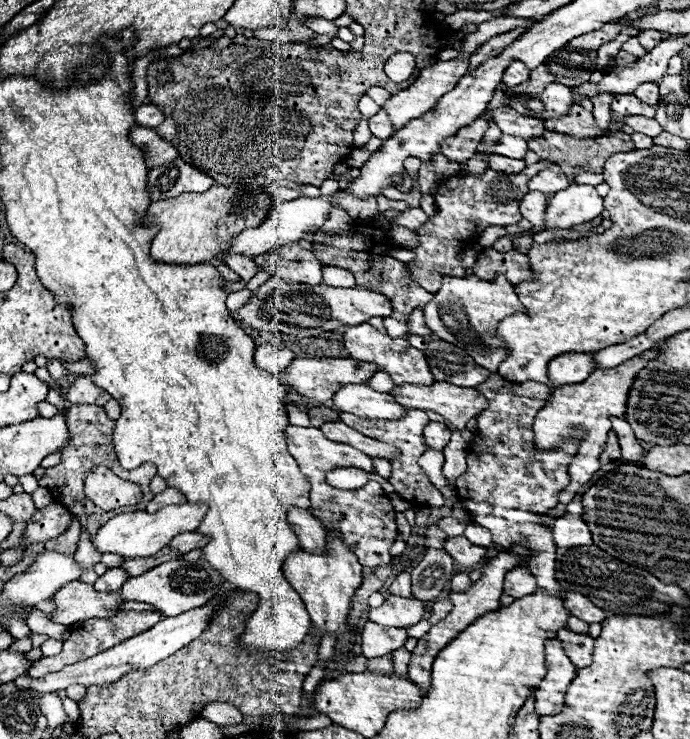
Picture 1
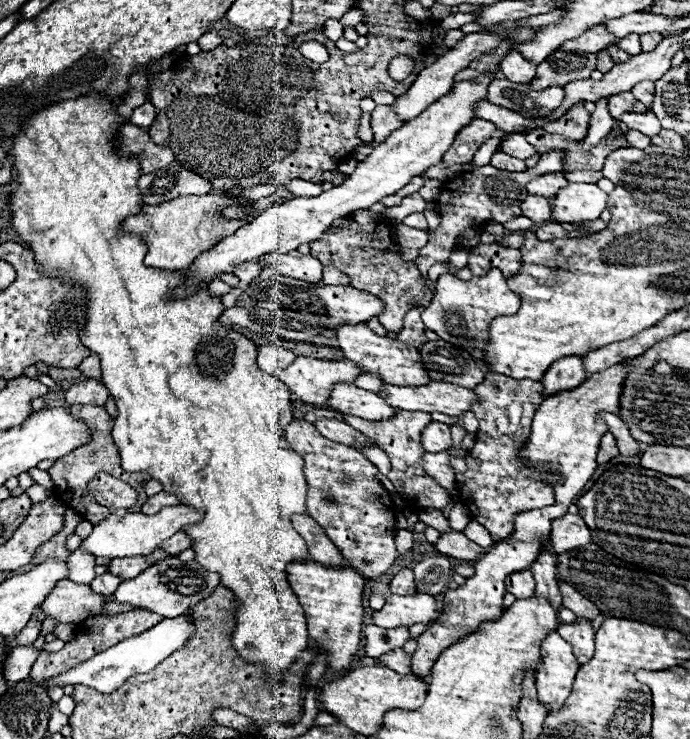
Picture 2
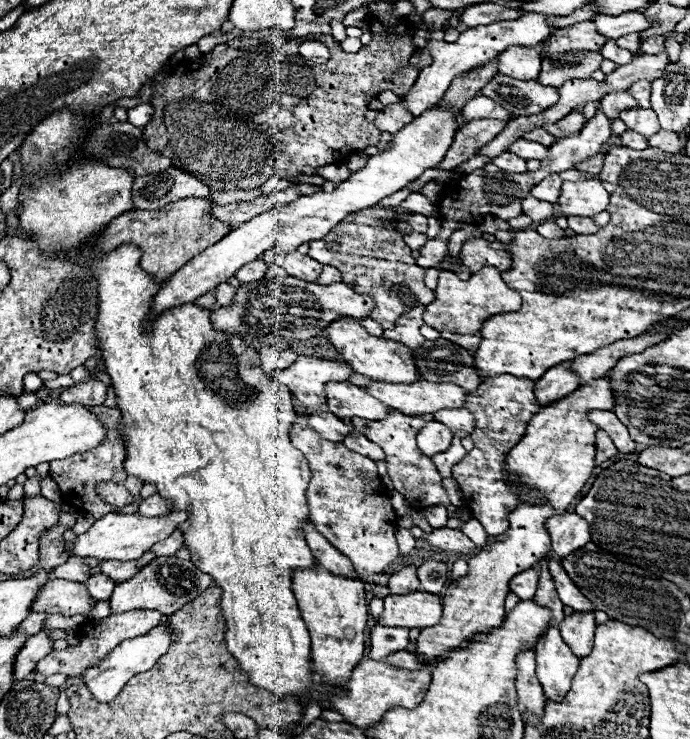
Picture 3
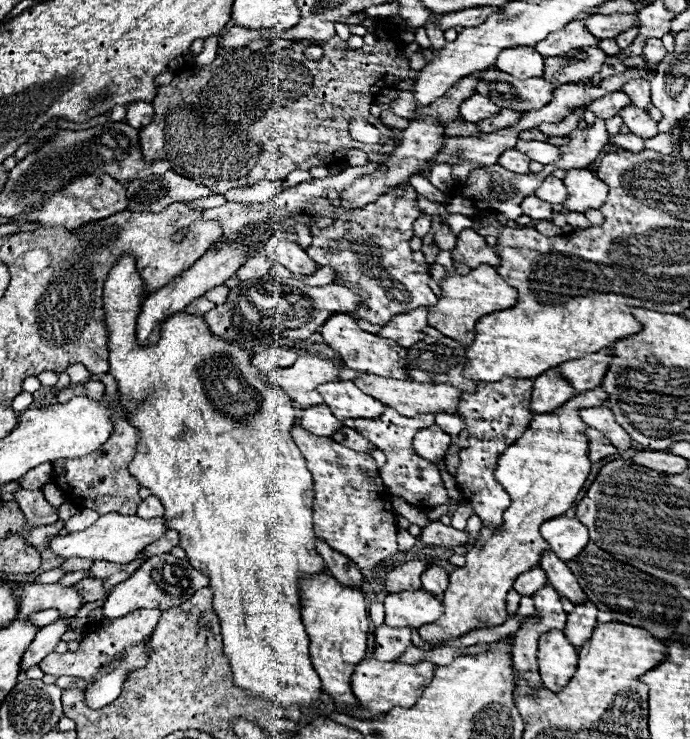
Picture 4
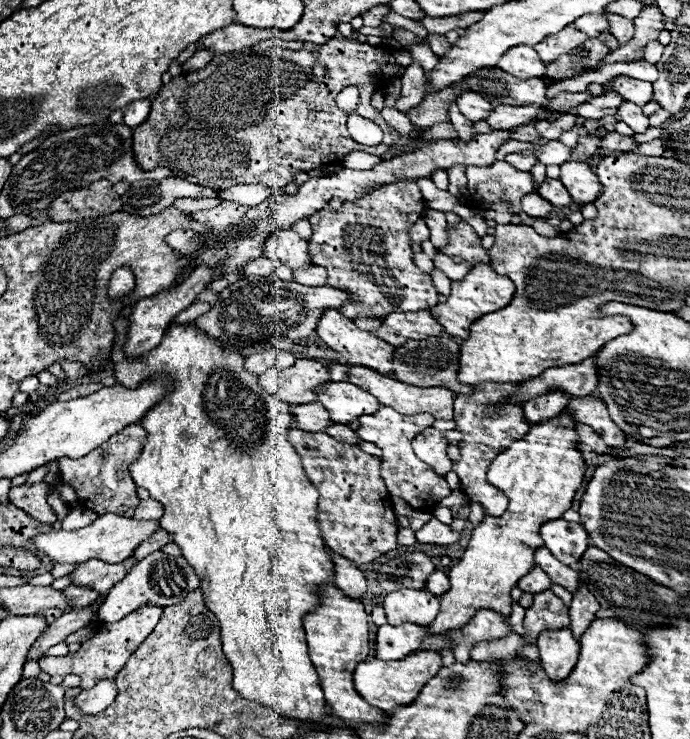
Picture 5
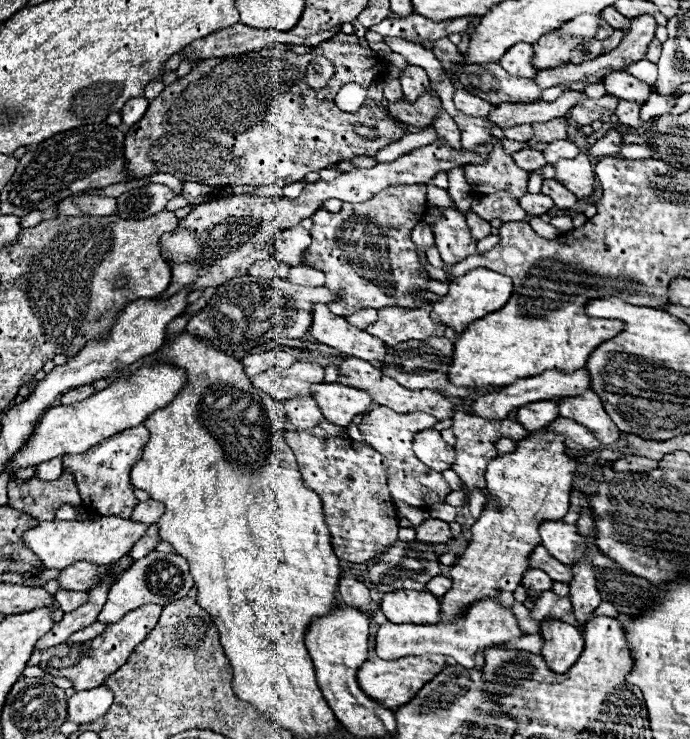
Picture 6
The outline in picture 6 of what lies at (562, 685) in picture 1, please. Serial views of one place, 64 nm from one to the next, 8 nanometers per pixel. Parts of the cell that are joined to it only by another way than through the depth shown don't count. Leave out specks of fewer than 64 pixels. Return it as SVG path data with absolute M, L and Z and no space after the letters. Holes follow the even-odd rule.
M558 618L544 620L540 630L546 640L540 654L546 658L550 670L564 674L584 650L582 632L576 626Z

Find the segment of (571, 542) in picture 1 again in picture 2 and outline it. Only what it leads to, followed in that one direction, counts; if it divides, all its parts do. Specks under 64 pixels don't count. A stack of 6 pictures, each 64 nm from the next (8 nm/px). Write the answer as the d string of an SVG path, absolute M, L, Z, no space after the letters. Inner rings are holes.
M564 514L552 520L550 542L556 554L564 550L574 550L576 546L584 546L590 542L590 528L578 514Z

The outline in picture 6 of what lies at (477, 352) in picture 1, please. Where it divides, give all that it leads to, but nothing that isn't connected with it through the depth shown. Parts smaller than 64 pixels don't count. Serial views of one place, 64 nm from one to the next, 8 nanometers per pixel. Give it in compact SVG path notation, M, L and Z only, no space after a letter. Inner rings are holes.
M476 268L476 270L466 272L464 276L454 278L448 286L448 294L432 302L432 308L434 308L432 320L450 326L460 334L466 330L468 324L476 322L478 318L484 318L490 312L500 310L508 302L510 294L512 294L512 280L508 276L502 276L488 268Z

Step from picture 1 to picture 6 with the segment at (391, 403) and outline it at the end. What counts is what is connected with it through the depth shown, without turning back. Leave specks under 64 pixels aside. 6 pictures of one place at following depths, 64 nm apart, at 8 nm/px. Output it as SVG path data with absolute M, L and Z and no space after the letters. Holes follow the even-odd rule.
M320 382L312 386L312 398L320 406L324 420L338 426L348 426L356 414L366 412L372 404L372 398L364 390L338 382Z

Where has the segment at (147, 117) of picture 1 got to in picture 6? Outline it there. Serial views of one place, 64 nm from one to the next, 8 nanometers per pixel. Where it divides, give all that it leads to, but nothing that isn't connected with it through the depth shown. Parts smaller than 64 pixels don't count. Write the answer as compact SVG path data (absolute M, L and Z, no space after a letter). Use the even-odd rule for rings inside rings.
M130 98L130 100L124 104L124 108L120 110L122 122L124 122L126 126L136 124L136 122L146 114L148 104L150 104L150 102L148 102L146 98Z

